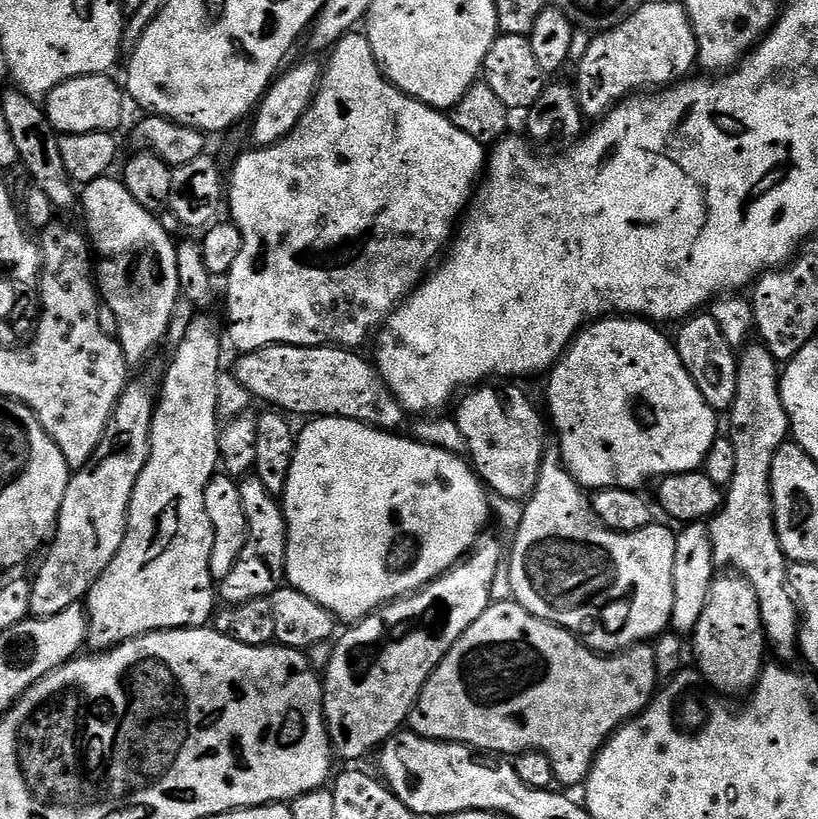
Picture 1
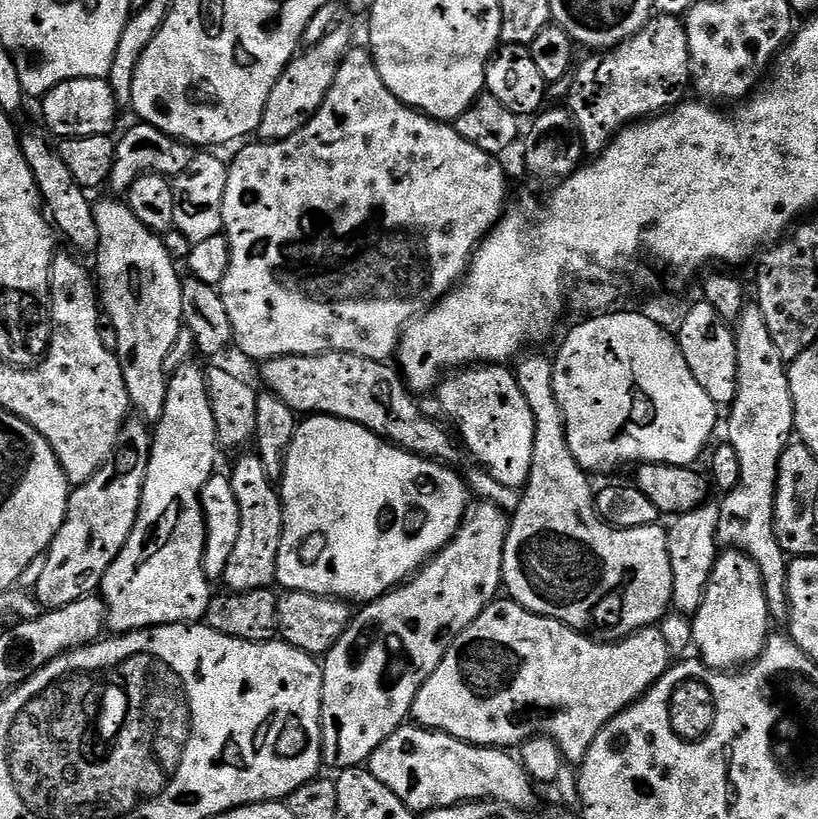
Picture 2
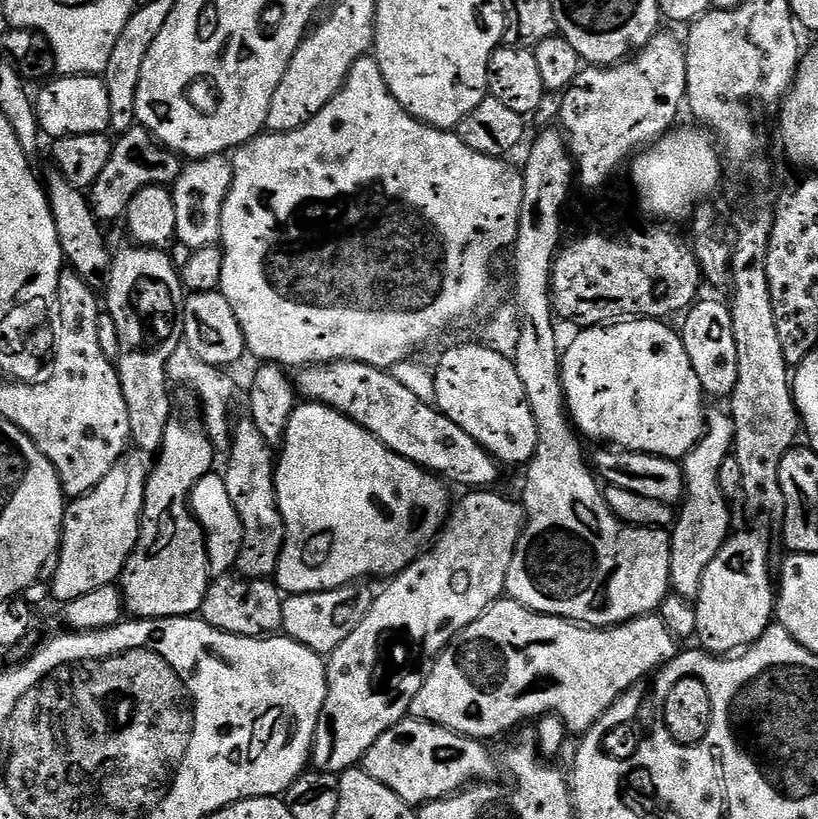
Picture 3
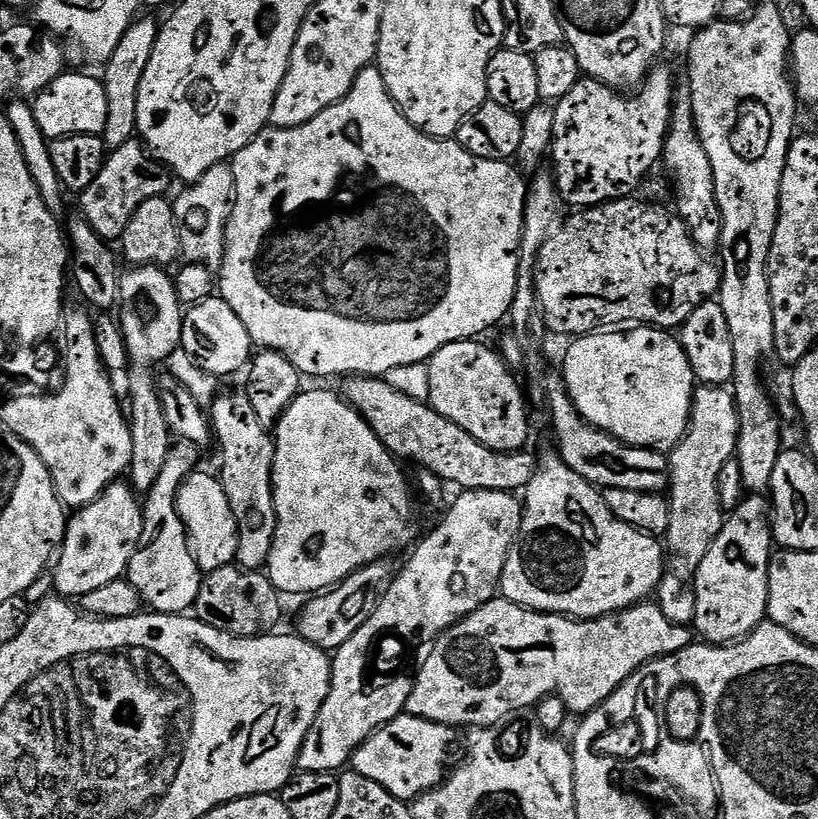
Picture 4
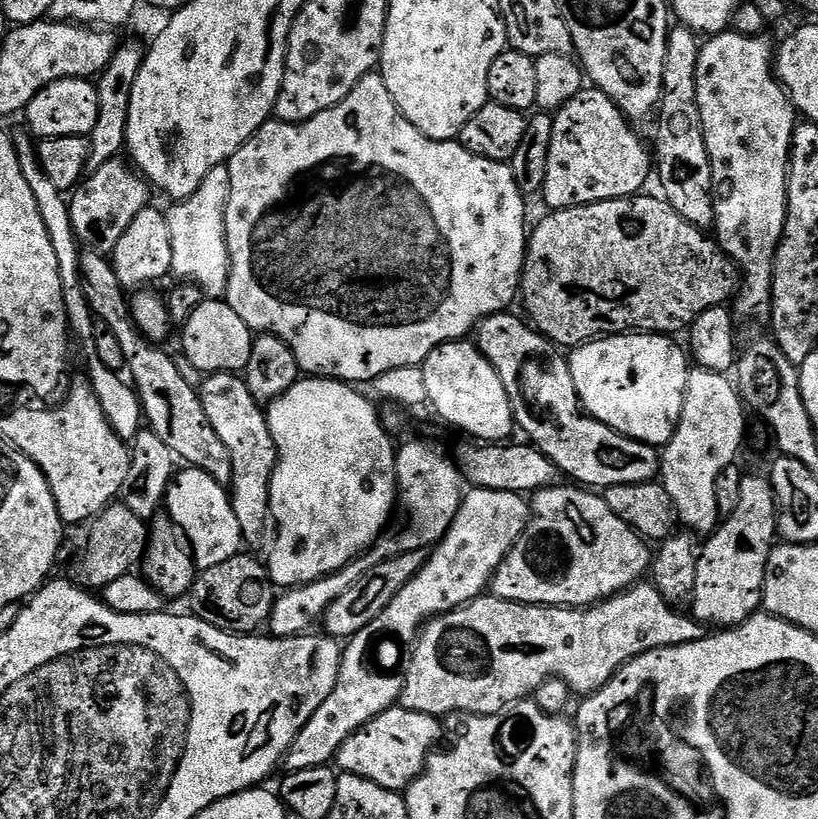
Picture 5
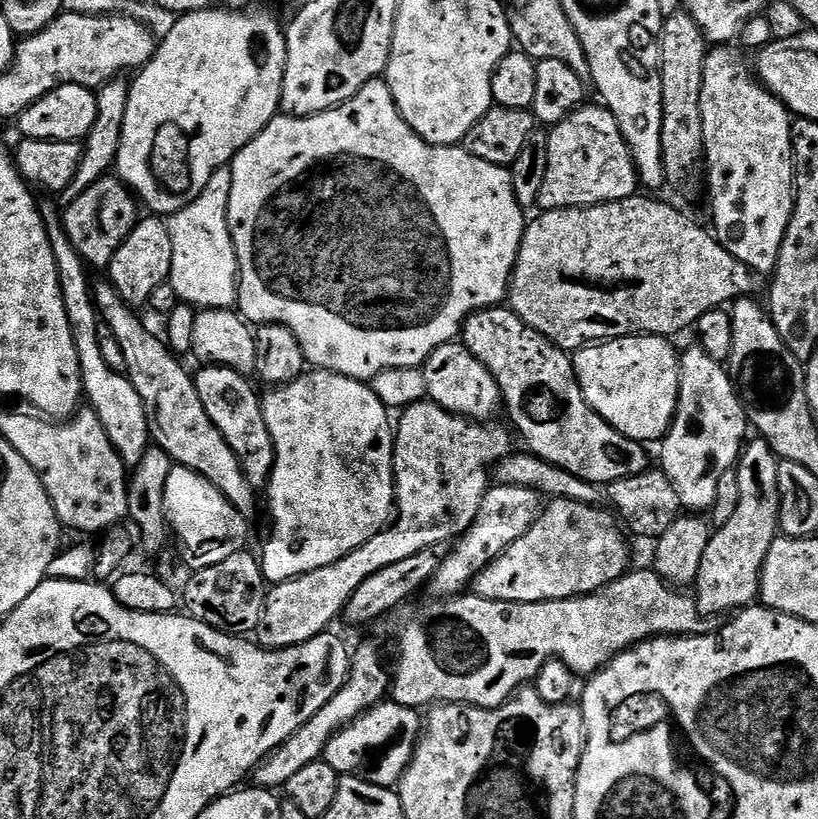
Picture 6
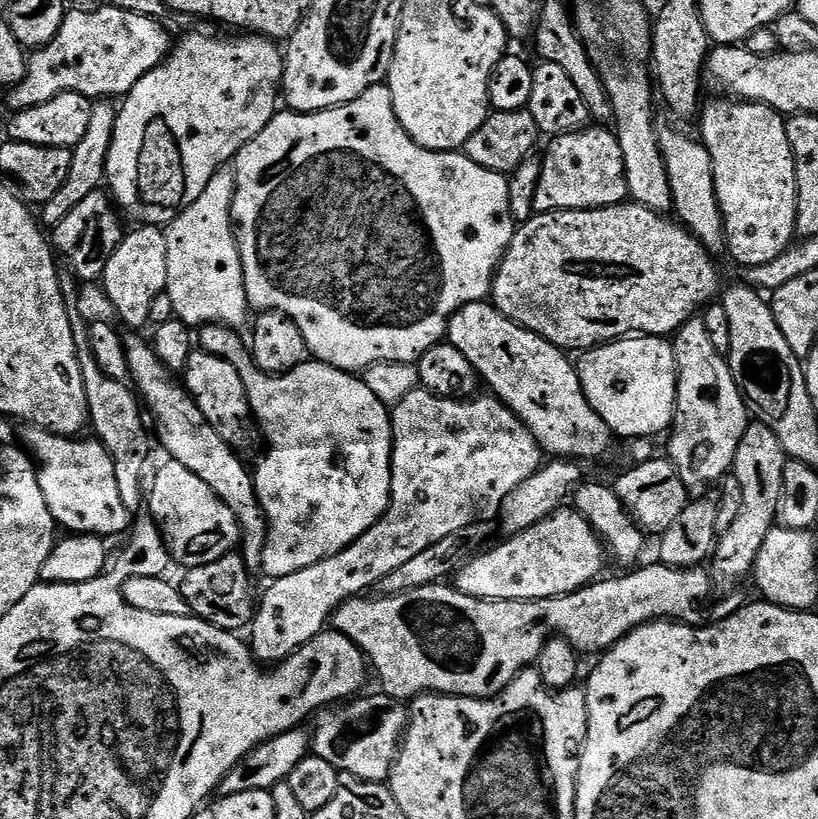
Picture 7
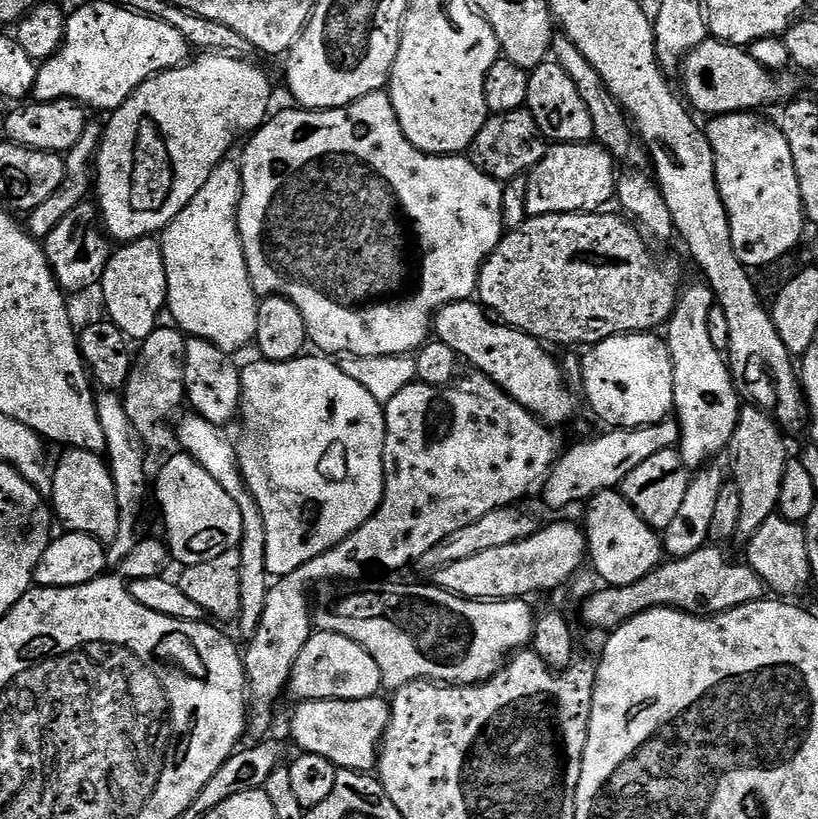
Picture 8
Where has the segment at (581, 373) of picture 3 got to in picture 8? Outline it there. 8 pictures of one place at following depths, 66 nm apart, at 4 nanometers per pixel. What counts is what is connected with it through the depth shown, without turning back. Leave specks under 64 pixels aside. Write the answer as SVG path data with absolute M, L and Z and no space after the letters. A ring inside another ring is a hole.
M630 332L627 336L611 336L591 345L584 356L584 396L600 420L612 428L641 428L667 420L673 415L676 395L672 359L667 343L656 334Z

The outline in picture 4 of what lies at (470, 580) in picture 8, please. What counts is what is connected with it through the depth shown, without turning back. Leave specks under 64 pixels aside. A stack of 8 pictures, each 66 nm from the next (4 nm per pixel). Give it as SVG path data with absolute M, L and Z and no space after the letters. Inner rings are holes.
M555 451L539 453L536 473L522 492L524 521L512 543L502 570L499 591L503 599L533 608L535 612L596 620L623 608L647 601L664 577L666 548L657 537L639 532L634 526L614 518L601 489L566 464Z

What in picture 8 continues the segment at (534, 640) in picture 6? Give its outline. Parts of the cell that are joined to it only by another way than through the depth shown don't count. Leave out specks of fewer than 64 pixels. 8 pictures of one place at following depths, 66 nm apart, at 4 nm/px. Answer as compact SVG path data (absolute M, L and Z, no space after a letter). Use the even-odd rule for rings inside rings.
M705 546L702 550L694 550L694 554L689 556L662 562L653 572L646 574L646 578L642 578L630 586L601 587L601 592L594 593L584 604L585 622L592 628L611 630L651 608L677 608L680 612L689 612L695 616L717 616L719 612L729 612L743 604L765 599L766 589L762 578L758 578L758 574L754 574L754 570L748 563L735 564L724 551L725 549L720 546ZM428 584L364 588L337 600L328 592L317 604L315 601L315 627L358 642L378 662L381 685L389 690L415 680L483 684L504 667L509 657L533 643L537 613L532 612L527 599L467 600Z

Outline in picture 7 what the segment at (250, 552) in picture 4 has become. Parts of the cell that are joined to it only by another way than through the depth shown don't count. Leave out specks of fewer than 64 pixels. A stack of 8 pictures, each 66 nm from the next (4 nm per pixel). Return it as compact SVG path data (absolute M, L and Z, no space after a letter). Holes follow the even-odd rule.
M194 350L188 359L189 365L182 373L182 383L196 400L198 410L206 414L206 422L218 430L238 454L245 454L258 444L258 425L252 415L248 391L242 382L242 374L228 360L203 350Z

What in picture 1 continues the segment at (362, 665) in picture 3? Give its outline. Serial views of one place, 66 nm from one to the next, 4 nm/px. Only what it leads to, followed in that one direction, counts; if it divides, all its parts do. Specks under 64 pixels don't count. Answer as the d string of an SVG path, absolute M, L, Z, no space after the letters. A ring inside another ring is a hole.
M481 535L476 547L459 564L442 573L437 580L431 580L425 588L392 600L339 633L338 639L332 644L330 662L322 672L324 721L333 753L339 759L341 756L344 760L360 760L371 748L372 751L379 749L384 741L405 727L412 715L412 707L424 689L424 683L430 679L442 658L446 658L454 642L458 642L458 638L462 638L462 634L466 634L466 630L478 622L488 605L493 603L490 586L502 563L502 545L495 535L488 535Z

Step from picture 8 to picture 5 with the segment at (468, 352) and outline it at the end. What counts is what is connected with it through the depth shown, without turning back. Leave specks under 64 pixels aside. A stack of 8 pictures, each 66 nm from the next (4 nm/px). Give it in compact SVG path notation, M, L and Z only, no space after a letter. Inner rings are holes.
M505 310L487 316L480 321L474 332L474 343L485 358L498 370L502 378L502 386L506 386L506 394L510 394L510 402L514 410L517 429L525 432L532 447L538 449L550 462L560 468L561 473L569 481L592 490L603 490L610 486L630 486L645 484L656 480L660 475L661 453L651 444L643 444L629 436L618 434L610 426L598 422L593 416L584 411L578 390L574 386L574 374L570 374L568 356L557 345L547 340L537 332L531 323L511 316L511 311Z

